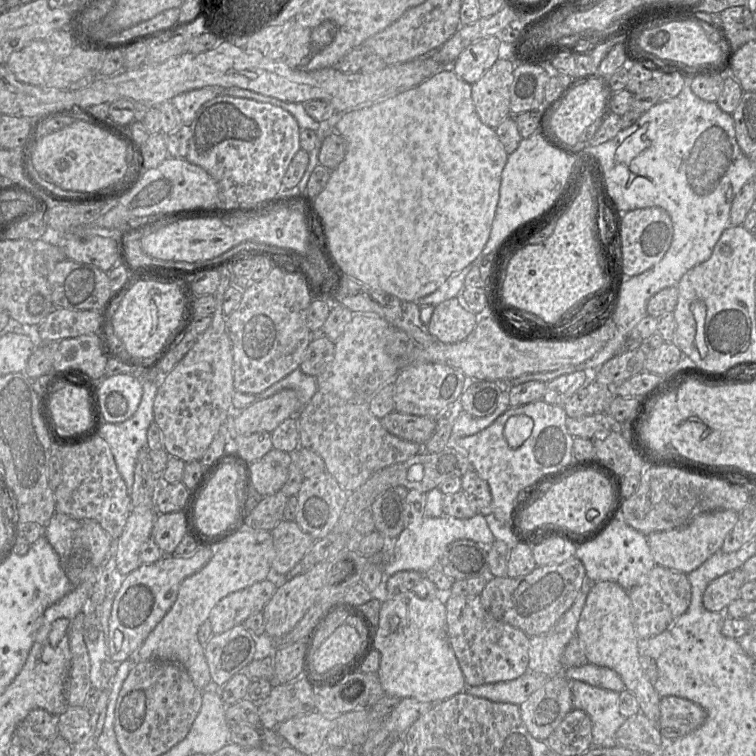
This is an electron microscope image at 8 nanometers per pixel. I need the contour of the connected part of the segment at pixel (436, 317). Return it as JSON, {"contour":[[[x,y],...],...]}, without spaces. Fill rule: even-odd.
{"contour":[[[454,297],[434,307],[427,328],[435,341],[453,344],[463,341],[472,332],[478,320],[478,315],[465,310]]]}

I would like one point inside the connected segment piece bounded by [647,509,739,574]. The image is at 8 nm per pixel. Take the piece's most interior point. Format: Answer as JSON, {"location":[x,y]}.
{"location":[684,549]}

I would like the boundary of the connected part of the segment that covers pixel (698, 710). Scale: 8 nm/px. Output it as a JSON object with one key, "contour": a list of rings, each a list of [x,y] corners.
{"contour":[[[677,696],[660,700],[658,728],[665,741],[683,737],[703,725],[706,711],[697,703]]]}

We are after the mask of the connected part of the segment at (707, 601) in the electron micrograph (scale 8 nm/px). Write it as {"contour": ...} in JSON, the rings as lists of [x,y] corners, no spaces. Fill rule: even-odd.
{"contour":[[[741,568],[714,579],[703,593],[704,607],[711,612],[724,612],[732,601],[740,598],[740,589],[746,582],[746,574]]]}

